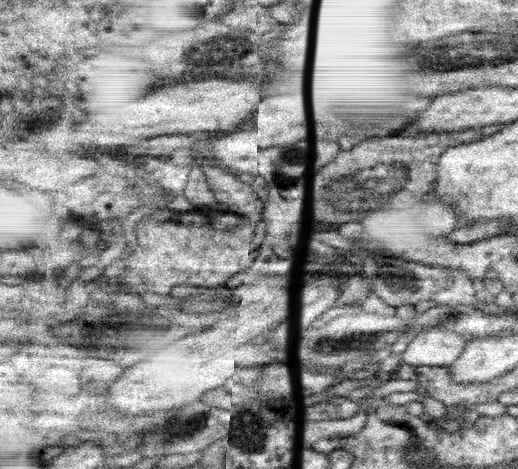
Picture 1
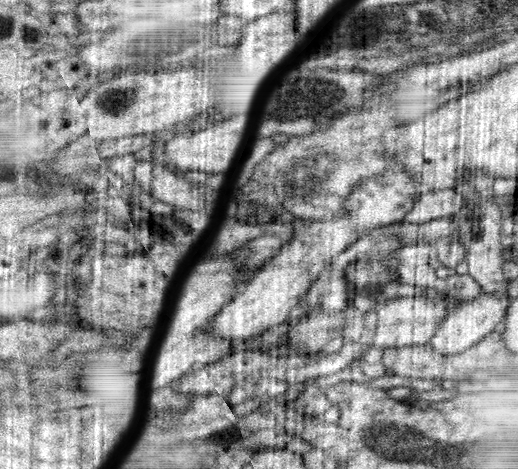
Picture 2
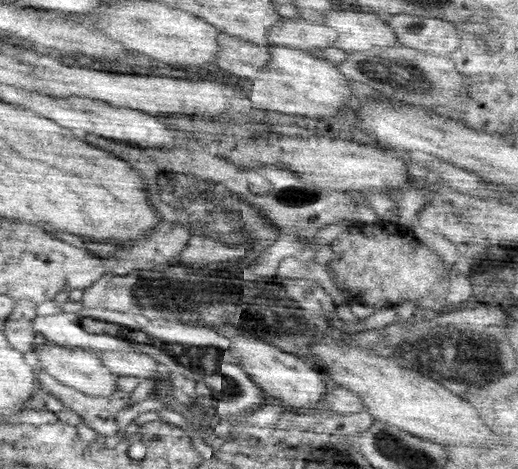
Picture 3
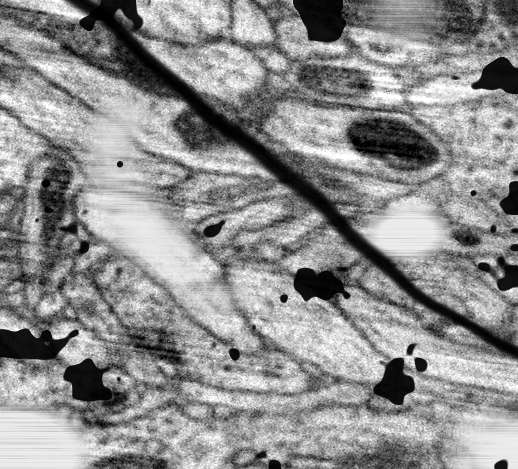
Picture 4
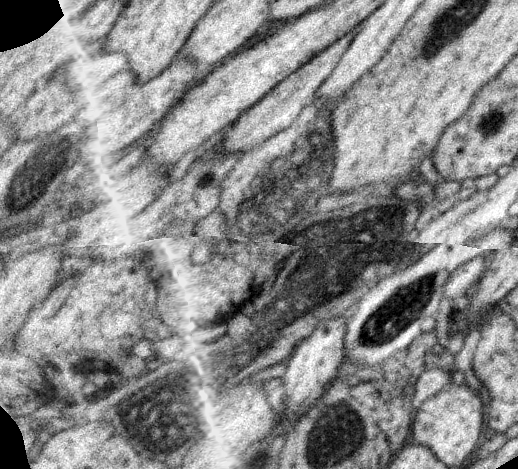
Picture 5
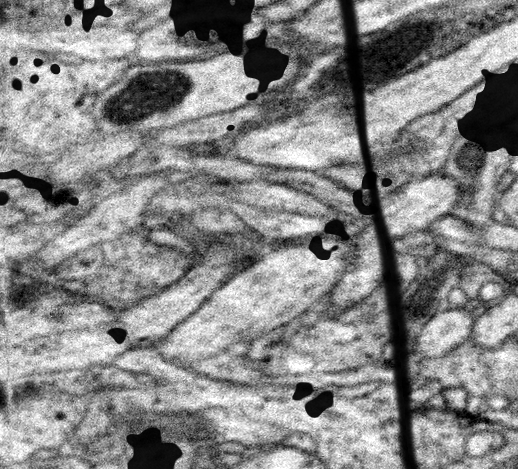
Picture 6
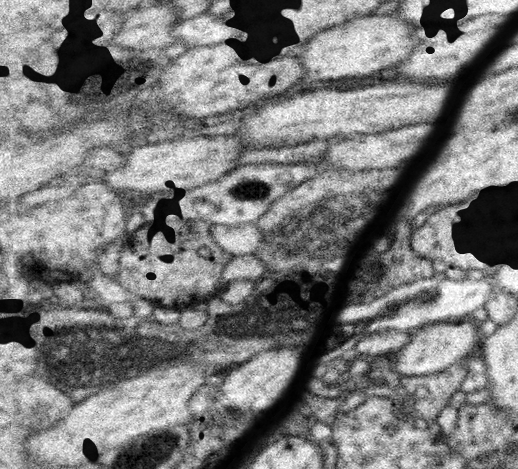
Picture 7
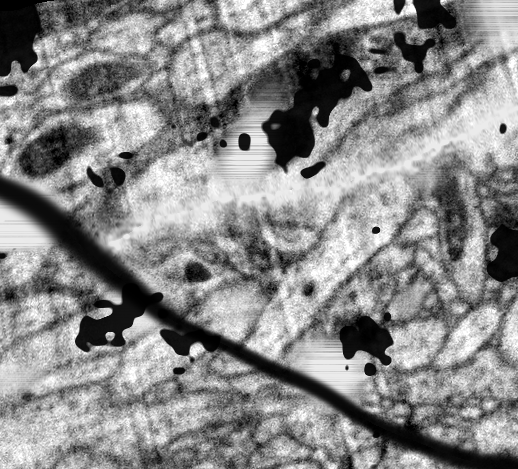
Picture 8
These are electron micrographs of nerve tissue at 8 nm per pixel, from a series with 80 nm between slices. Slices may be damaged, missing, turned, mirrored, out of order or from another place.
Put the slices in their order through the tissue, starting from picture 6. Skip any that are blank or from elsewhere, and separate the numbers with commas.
6, 4, 8, 2, 1, 3, 7, 5

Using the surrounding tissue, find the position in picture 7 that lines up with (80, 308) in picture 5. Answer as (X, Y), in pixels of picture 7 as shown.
(52, 219)

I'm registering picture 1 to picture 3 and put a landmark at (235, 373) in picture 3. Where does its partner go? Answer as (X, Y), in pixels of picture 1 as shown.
(307, 332)

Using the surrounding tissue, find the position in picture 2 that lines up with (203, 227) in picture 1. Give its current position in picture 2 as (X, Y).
(153, 231)

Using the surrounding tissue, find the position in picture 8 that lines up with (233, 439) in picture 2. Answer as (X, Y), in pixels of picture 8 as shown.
(243, 425)

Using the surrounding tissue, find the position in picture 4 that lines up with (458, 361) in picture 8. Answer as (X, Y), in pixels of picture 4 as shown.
(45, 370)

